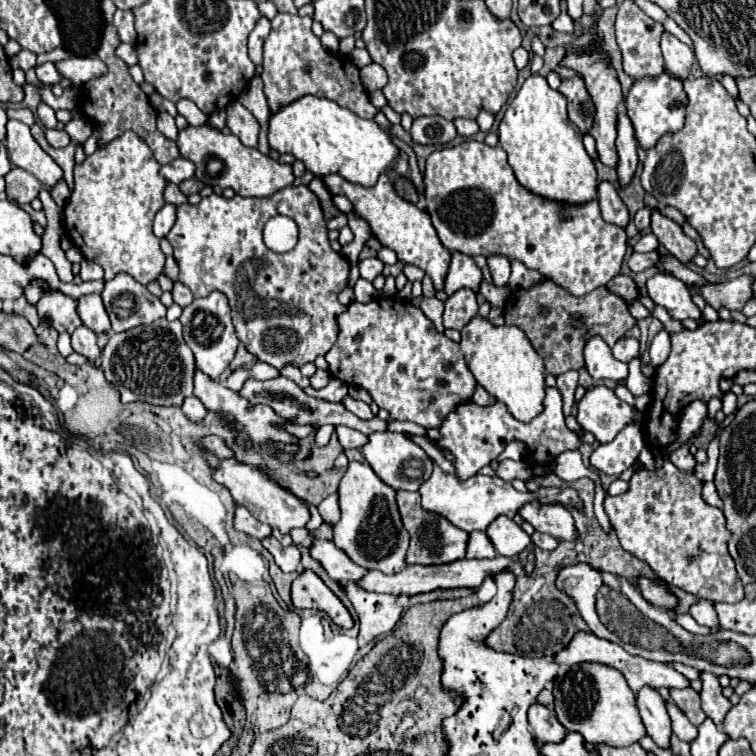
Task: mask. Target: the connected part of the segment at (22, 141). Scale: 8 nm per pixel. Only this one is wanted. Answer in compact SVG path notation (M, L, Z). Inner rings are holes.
M18 120L8 122L6 148L16 168L36 176L46 188L54 188L62 178L62 168L48 156L42 146L32 138L30 128Z

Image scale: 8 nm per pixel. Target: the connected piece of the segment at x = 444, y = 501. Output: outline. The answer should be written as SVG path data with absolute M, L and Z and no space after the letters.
M435 463L432 476L420 486L420 494L422 494L422 506L426 510L446 516L452 524L456 524L458 528L462 528L466 532L472 532L472 530L482 530L484 532L498 516L514 518L520 512L520 508L524 504L530 504L530 502L562 504L566 508L576 508L580 512L584 510L584 502L574 488L546 488L546 486L540 486L532 492L530 490L518 492L510 482L504 482L496 476L476 474L468 480L458 480L456 476L444 474Z

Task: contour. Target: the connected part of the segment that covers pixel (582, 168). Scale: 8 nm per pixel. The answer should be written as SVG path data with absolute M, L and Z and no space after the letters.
M532 74L526 78L526 82L522 84L522 88L514 96L514 100L508 104L504 118L500 120L498 138L500 138L500 146L508 154L508 164L512 166L514 176L530 192L540 194L550 200L562 200L562 202L570 202L570 204L584 204L584 202L596 198L596 194L598 194L596 192L596 188L598 188L596 168L592 166L592 158L584 150L582 134L570 122L570 118L566 114L566 98L558 90L552 90L544 76Z

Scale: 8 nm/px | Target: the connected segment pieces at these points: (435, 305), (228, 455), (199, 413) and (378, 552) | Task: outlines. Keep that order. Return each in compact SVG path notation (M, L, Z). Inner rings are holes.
M422 298L422 302L420 302L420 310L432 320L432 324L436 326L436 330L442 334L442 332L444 332L444 326L442 326L444 302L440 302L438 298Z
M208 436L208 438L204 438L202 444L208 450L208 456L218 460L218 466L214 468L214 480L220 482L222 486L226 486L230 490L232 498L236 500L236 504L248 508L248 512L254 518L278 528L282 534L288 534L292 528L304 528L308 524L308 520L310 520L308 504L304 500L300 500L298 496L286 492L282 486L270 482L266 478L266 474L262 474L260 470L254 470L242 462L236 462L232 456L232 450L224 444L222 438Z
M190 396L188 400L184 400L182 412L192 422L202 422L206 418L206 414L208 414L208 410L204 408L204 404L200 404L200 400L196 400L196 396Z
M350 462L340 482L342 518L334 524L334 544L342 548L356 564L384 574L400 572L408 550L408 532L402 526L396 506L396 490L386 486L366 462Z

